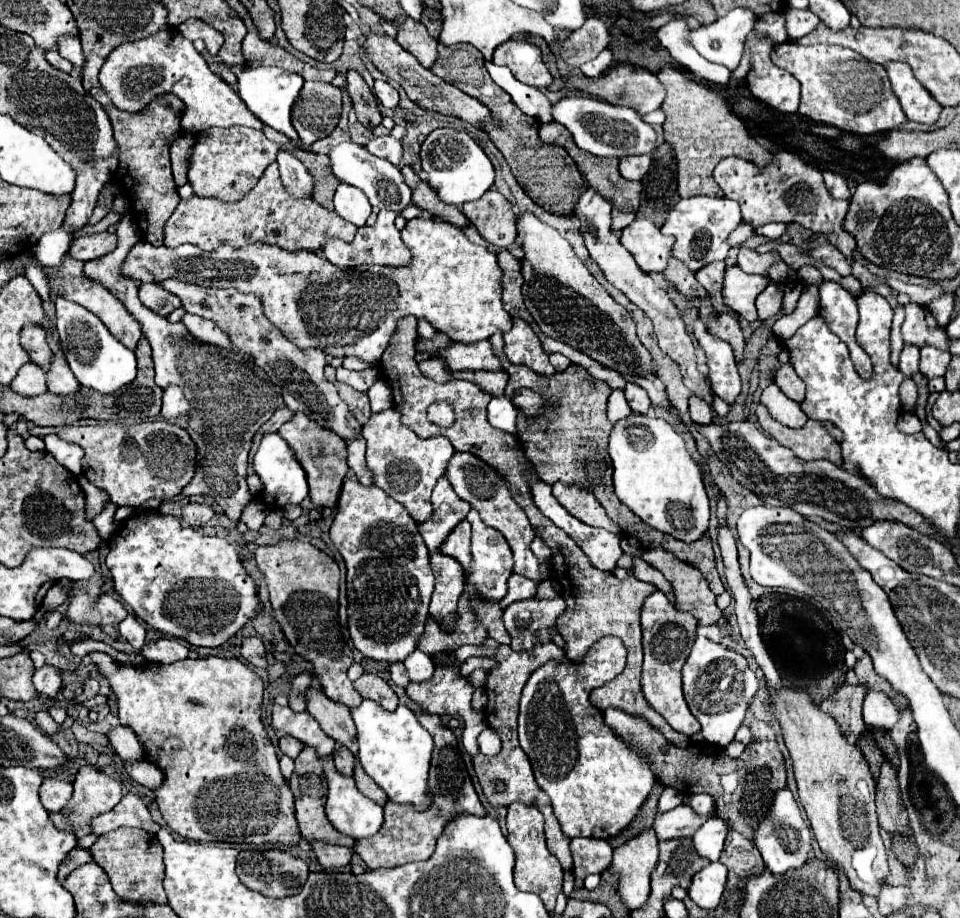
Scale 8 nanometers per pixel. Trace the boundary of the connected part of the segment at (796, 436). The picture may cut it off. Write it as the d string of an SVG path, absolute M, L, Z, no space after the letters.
M763 405L757 407L757 417L759 417L759 425L771 437L775 437L781 445L787 445L789 449L793 449L793 453L797 453L801 459L805 459L805 461L827 459L839 467L843 465L843 455L841 455L839 443L827 433L827 429L819 421L809 419L805 427L789 429L789 427L783 427L781 423L777 423Z

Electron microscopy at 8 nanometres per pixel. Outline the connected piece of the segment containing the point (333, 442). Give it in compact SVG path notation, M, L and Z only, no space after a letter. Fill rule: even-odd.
M295 413L291 421L287 421L281 429L279 435L293 447L299 463L303 465L309 481L309 497L315 507L335 507L339 499L339 491L343 485L343 477L347 475L347 445L341 437L335 437L329 429L323 429L315 425L307 415Z

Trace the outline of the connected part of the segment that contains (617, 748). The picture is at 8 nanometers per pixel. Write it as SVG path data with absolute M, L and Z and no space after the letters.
M601 637L591 645L583 661L559 663L547 661L533 671L521 695L519 709L519 743L531 759L535 779L539 787L549 795L557 821L567 837L597 837L607 839L623 831L639 813L643 801L653 789L655 775L649 763L635 751L631 751L603 721L603 711L589 703L589 693L601 687L605 681L615 679L625 667L627 649L619 637Z

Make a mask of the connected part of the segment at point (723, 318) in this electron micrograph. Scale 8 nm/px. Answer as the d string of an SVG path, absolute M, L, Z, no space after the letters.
M719 313L719 321L709 321L709 331L727 341L735 353L735 361L741 363L743 361L743 353L745 353L745 337L743 337L743 331L739 327L739 321L731 315L725 315L725 313Z

